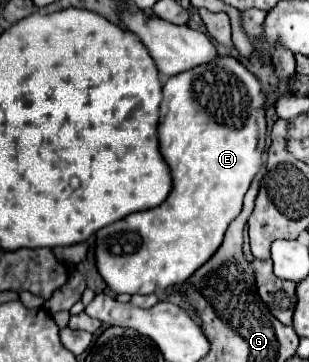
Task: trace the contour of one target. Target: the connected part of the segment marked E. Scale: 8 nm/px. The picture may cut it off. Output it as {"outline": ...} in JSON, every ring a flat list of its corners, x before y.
{"outline":[[234,57,214,59,212,63,178,73,166,81,164,99,160,103,158,141,160,155,172,175,172,191,162,205,132,213,96,233,96,269,110,291,146,295,180,285,214,255,222,245,230,221,242,211,244,195,262,165,266,137,266,115,262,105,264,91,260,81]]}

